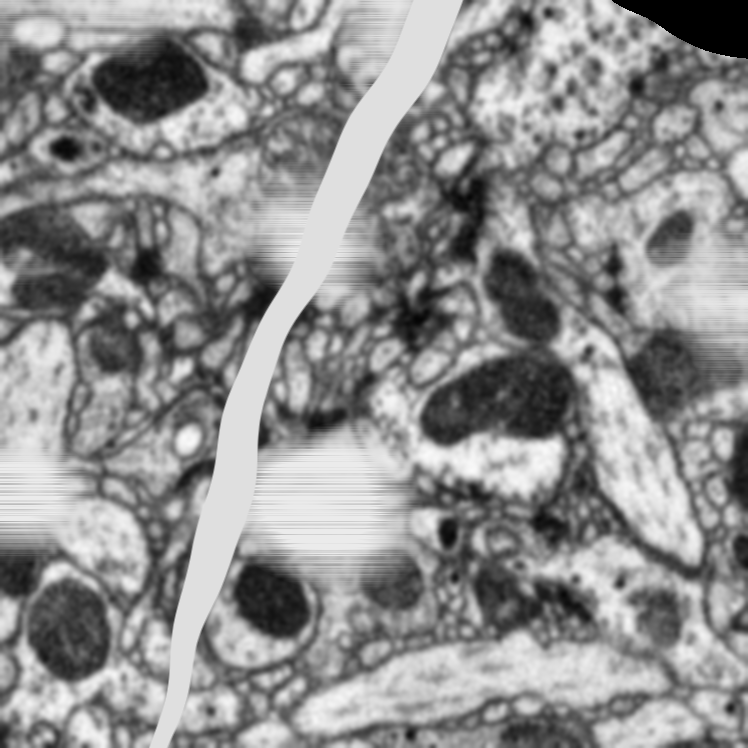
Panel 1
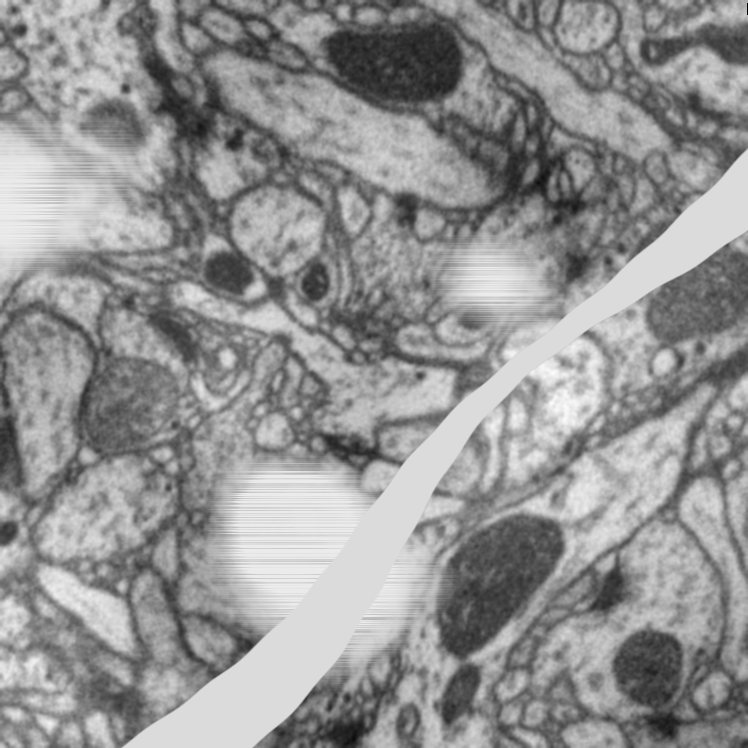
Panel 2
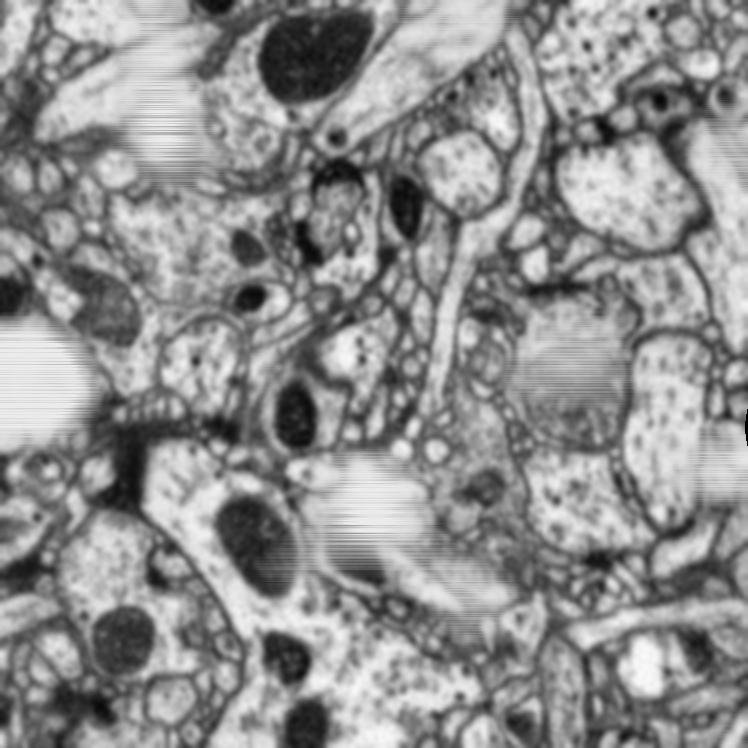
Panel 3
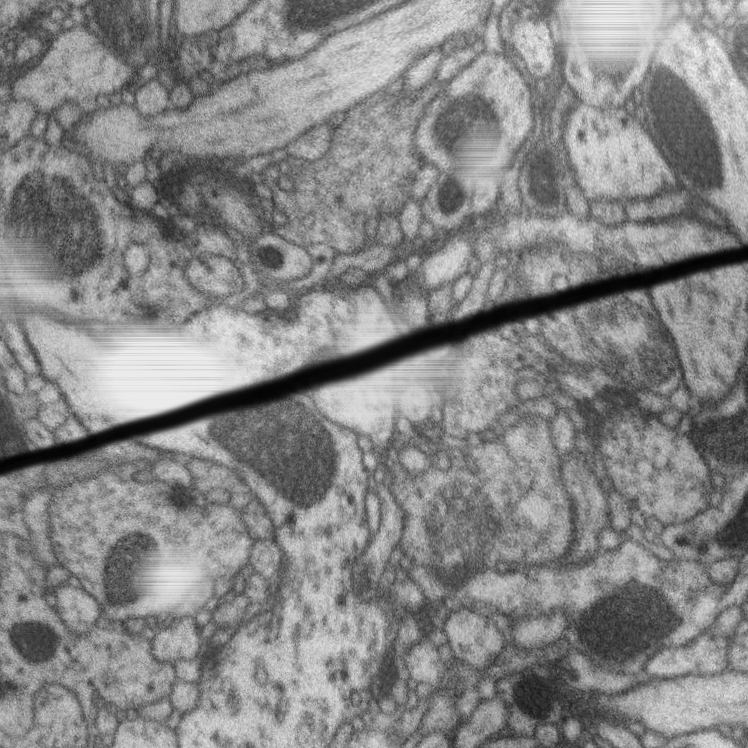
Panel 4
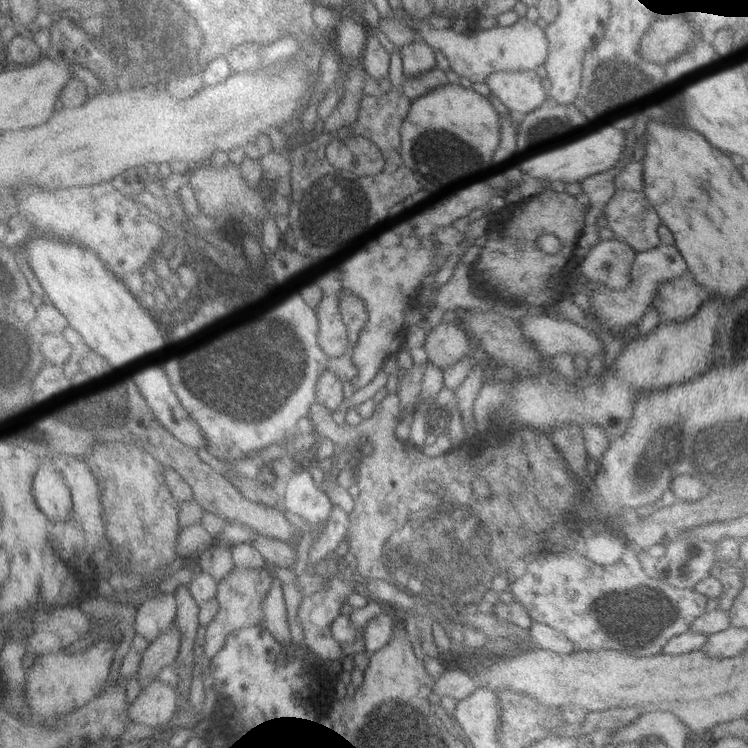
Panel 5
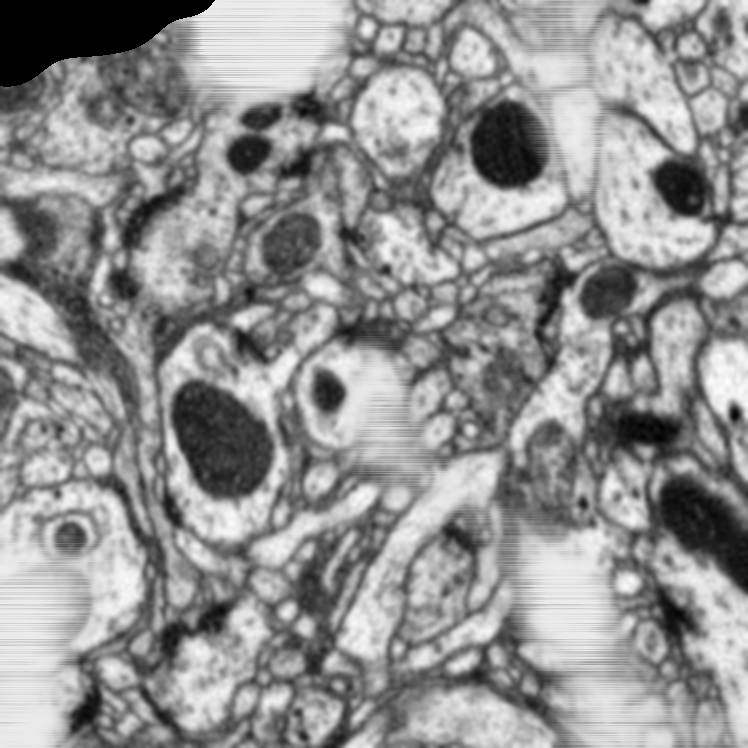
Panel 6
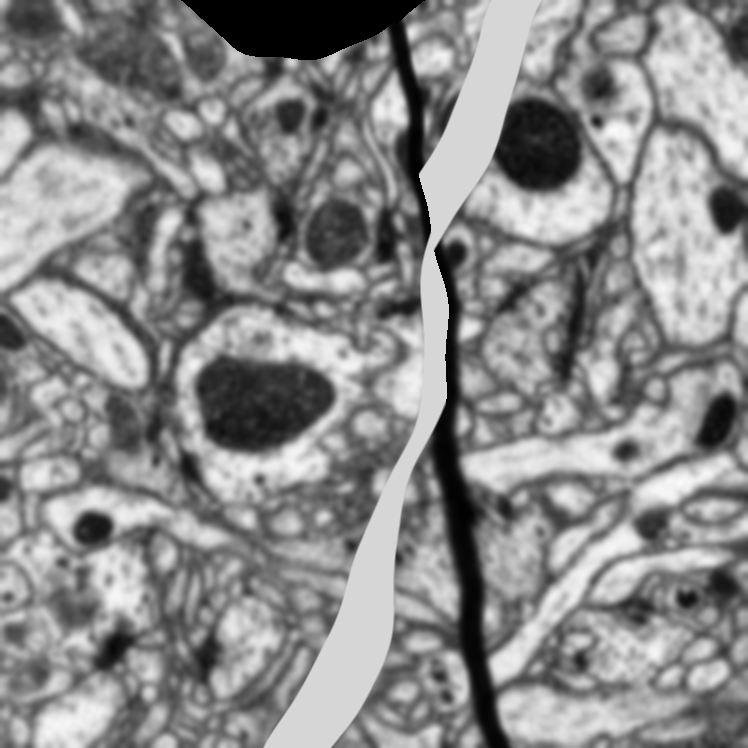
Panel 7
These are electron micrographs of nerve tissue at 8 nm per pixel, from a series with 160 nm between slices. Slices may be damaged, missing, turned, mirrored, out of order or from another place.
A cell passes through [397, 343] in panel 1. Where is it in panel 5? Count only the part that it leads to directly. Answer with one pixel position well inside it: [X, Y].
[389, 278]

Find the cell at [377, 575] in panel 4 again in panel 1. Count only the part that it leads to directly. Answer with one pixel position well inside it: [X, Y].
[450, 161]

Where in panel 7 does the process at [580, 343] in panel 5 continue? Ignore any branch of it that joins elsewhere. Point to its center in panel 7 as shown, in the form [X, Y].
[509, 401]

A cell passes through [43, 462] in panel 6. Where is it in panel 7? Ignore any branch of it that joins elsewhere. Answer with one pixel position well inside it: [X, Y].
[50, 473]

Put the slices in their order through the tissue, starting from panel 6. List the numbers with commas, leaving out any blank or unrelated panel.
6, 7, 5, 1, 4, 2, 3

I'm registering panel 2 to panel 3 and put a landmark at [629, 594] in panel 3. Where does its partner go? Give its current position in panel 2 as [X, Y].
[66, 591]

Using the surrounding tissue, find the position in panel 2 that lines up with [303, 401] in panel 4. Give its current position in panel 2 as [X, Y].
[472, 543]

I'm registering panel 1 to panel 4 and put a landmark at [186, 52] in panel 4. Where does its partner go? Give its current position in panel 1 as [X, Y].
[481, 742]

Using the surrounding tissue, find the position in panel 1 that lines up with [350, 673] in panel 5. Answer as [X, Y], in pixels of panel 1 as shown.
[485, 74]

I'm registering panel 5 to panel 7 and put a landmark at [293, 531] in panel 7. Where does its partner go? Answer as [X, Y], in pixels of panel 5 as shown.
[288, 505]

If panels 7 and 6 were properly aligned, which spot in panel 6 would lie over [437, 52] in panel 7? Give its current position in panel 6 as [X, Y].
[485, 65]

